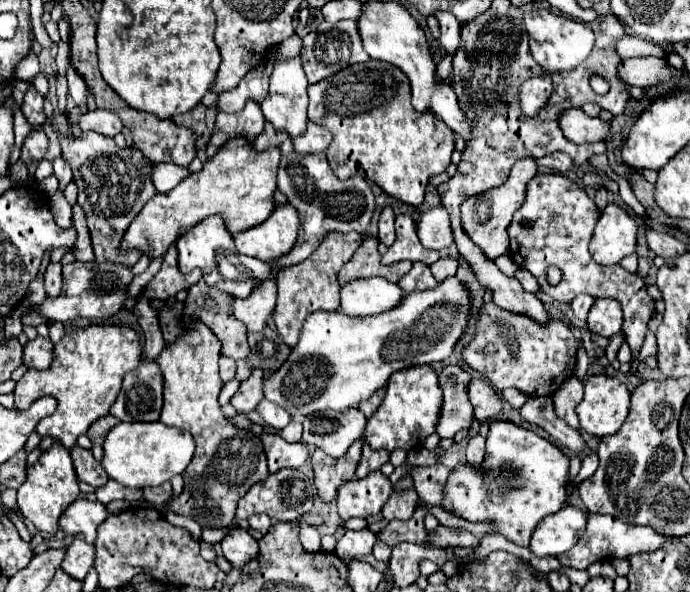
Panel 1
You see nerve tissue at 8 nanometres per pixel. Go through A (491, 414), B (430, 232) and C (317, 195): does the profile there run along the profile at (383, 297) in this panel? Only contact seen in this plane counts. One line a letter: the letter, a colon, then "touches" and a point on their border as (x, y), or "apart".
A: apart
B: apart
C: apart

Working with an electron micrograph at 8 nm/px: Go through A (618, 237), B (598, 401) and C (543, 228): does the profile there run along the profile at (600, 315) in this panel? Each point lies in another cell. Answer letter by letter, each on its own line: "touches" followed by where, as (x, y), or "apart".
A: apart
B: apart
C: touches (620, 308)

